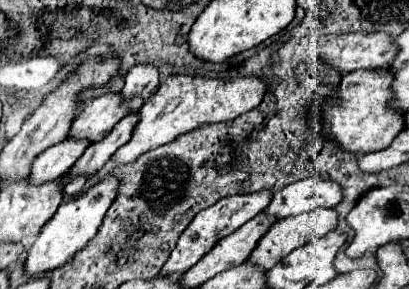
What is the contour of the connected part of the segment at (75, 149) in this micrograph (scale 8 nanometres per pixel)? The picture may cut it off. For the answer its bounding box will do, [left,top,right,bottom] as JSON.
[31,141,83,185]

